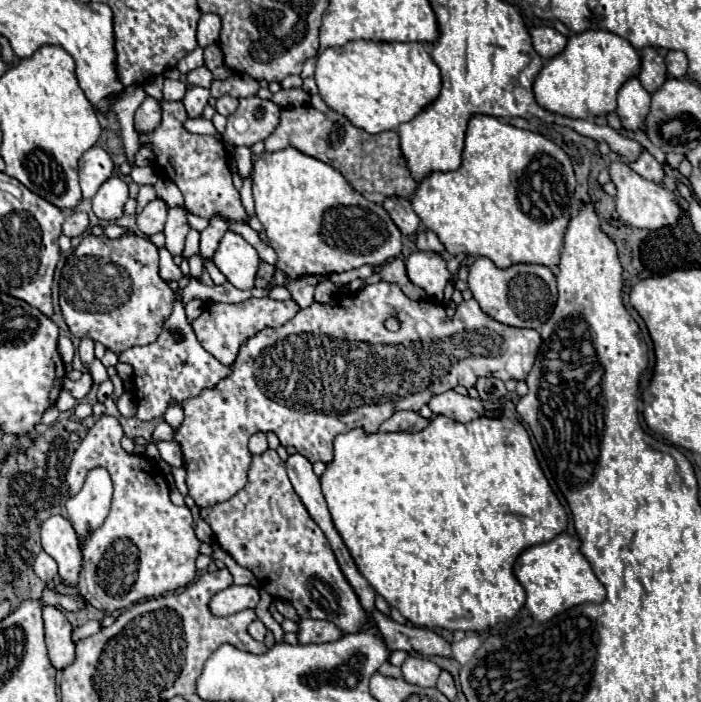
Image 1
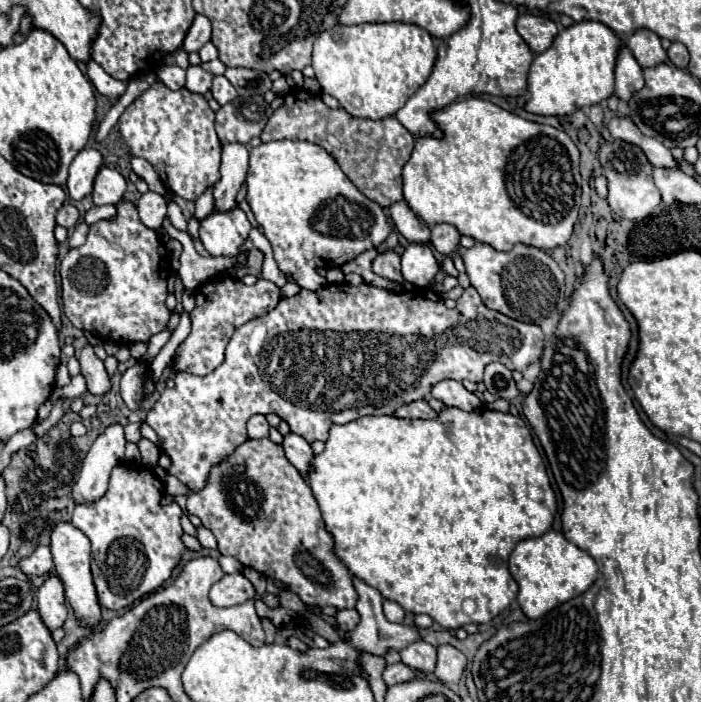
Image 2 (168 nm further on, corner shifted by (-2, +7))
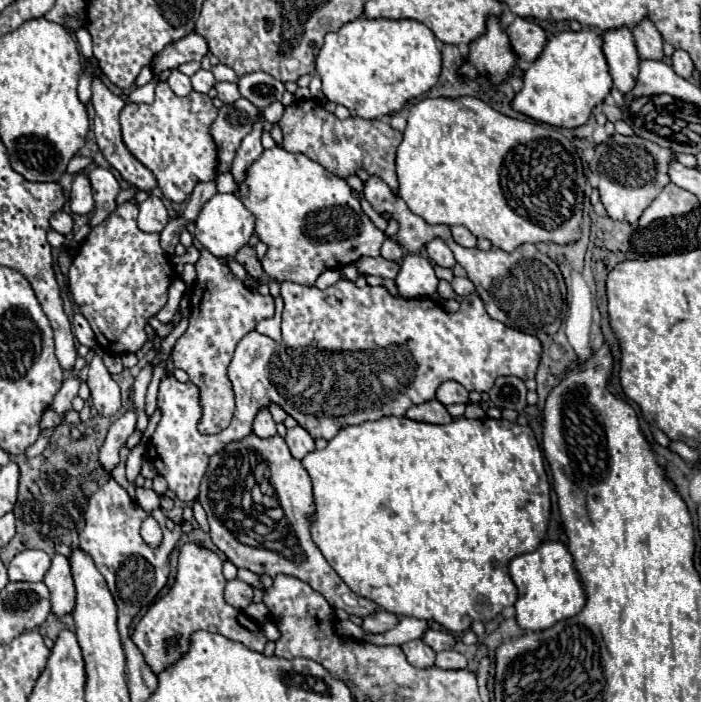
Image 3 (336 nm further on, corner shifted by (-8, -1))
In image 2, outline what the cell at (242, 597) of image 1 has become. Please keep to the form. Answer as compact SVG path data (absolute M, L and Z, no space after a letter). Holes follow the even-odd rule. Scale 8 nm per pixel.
M225 574L219 582L213 584L209 598L215 606L237 606L255 598L253 584L243 574Z

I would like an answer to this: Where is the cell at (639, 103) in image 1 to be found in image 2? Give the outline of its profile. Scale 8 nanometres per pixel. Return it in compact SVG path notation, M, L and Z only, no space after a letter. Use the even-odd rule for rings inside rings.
M623 44L615 62L615 94L627 102L641 88L643 88L643 68L635 62L635 56Z

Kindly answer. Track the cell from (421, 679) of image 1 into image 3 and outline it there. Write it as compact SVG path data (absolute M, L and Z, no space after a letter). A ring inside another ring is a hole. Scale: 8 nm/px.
M411 640L401 646L401 650L407 656L407 662L415 668L429 668L435 664L435 652L425 646L421 640Z

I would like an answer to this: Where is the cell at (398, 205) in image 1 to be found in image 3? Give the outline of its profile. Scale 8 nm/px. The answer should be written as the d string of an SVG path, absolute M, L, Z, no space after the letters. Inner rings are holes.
M433 238L431 242L427 242L425 250L427 250L427 256L429 256L435 264L439 264L439 266L449 266L449 268L455 266L453 252L451 252L451 248L445 244L445 240Z

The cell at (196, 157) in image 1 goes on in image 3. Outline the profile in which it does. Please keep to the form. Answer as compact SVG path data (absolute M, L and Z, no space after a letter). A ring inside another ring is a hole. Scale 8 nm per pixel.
M159 82L155 88L155 100L151 104L127 104L121 112L121 132L123 132L123 142L129 148L129 152L143 164L147 166L161 188L161 194L171 200L171 202L185 202L193 188L199 182L211 182L215 180L217 174L217 146L211 136L211 124L217 118L217 108L213 106L211 98L207 94L191 92L183 98L175 96L167 82Z

